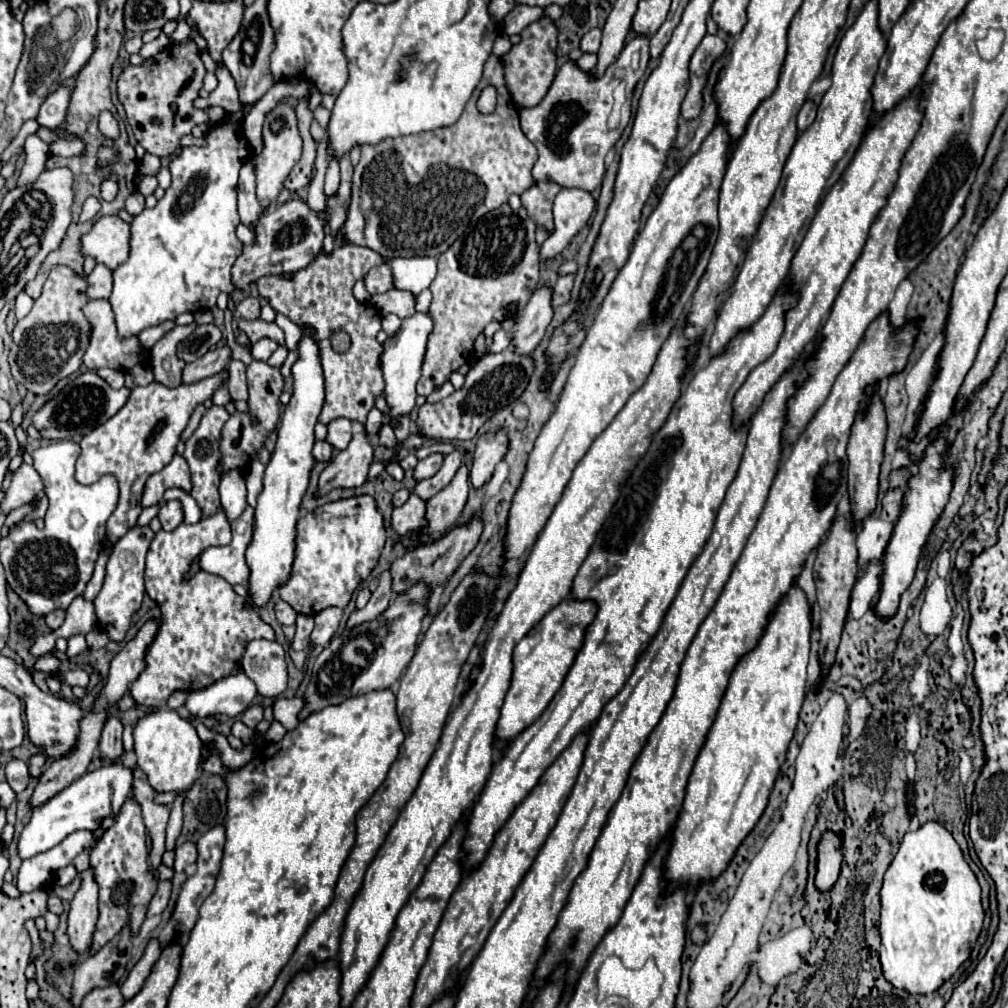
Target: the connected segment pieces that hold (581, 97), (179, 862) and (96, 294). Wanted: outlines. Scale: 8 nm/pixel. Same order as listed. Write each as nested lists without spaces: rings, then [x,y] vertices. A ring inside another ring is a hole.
[[[636,36],[632,38],[620,58],[602,74],[594,76],[590,72],[584,72],[574,60],[568,60],[558,72],[556,78],[544,96],[544,100],[534,108],[524,108],[520,112],[520,126],[522,132],[528,136],[528,140],[538,150],[538,162],[534,164],[532,176],[536,182],[556,182],[562,188],[580,188],[586,192],[592,192],[602,184],[602,178],[606,174],[604,156],[606,152],[620,140],[632,110],[632,90],[636,82],[644,76],[646,66],[650,62],[650,38],[648,36]],[[624,82],[626,86],[626,102],[622,104],[622,120],[620,128],[610,132],[606,122],[614,106],[614,88]],[[596,144],[598,154],[586,156],[584,148]]]
[[[184,842],[182,846],[176,848],[176,862],[174,862],[174,870],[182,872],[186,864],[196,862],[196,846],[192,842]]]
[[[96,264],[92,274],[88,274],[88,296],[92,300],[108,298],[112,294],[112,268],[104,264]]]

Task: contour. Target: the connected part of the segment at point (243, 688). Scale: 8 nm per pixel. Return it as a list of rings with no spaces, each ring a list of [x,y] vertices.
[[[244,670],[206,686],[204,690],[190,692],[186,700],[186,708],[192,716],[212,716],[226,714],[238,716],[242,714],[256,696],[256,684],[244,674]]]

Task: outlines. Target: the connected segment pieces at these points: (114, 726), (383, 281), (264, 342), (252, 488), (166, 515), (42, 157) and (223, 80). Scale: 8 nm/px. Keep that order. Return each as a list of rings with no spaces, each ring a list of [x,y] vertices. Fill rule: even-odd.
[[[108,716],[108,722],[104,722],[104,730],[100,736],[100,752],[106,758],[118,758],[122,748],[122,722],[116,716]]]
[[[384,262],[382,266],[372,268],[364,276],[364,284],[366,284],[368,294],[384,294],[384,292],[392,290],[392,272],[390,272],[388,264]]]
[[[262,338],[260,342],[252,344],[252,356],[254,356],[256,360],[262,360],[262,362],[266,362],[266,360],[272,356],[272,352],[274,352],[276,348],[278,348],[278,344],[276,344],[274,340]]]
[[[254,460],[252,466],[246,472],[246,486],[248,486],[248,504],[254,506],[258,494],[262,492],[262,476],[264,476],[264,466]]]
[[[168,500],[168,502],[160,508],[158,518],[160,518],[162,528],[164,528],[166,532],[176,530],[176,526],[180,526],[180,524],[184,522],[184,510],[182,510],[180,500]]]
[[[32,134],[32,136],[26,138],[24,154],[26,154],[26,164],[22,168],[18,184],[30,184],[40,176],[40,172],[46,166],[46,160],[50,156],[50,150],[48,150],[46,142],[42,142],[38,136]]]
[[[218,66],[216,78],[218,78],[216,90],[210,92],[208,98],[196,98],[194,106],[199,109],[204,109],[209,105],[222,106],[226,112],[236,112],[240,108],[240,100],[238,100],[236,82],[232,82],[232,74],[228,74],[224,66]]]

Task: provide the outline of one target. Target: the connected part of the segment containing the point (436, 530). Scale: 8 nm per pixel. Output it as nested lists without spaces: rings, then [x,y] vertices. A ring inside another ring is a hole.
[[[462,464],[454,480],[428,500],[428,512],[426,512],[428,526],[420,530],[424,532],[424,542],[440,538],[444,530],[458,520],[466,504],[466,498],[468,498],[468,466]]]

